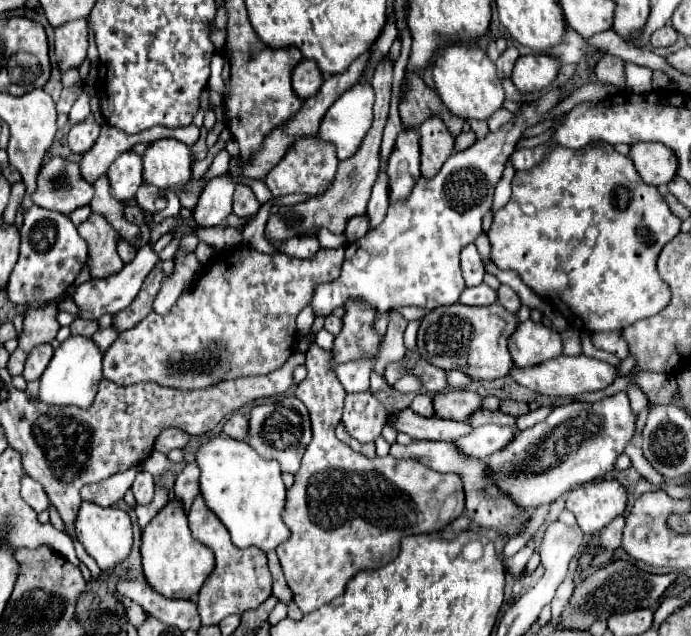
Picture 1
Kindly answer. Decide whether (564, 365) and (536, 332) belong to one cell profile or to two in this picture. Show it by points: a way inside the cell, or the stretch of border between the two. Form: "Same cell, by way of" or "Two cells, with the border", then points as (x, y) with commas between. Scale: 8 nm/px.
Two cells, with the border (515, 364), (518, 367), (531, 367), (532, 365), (539, 365), (540, 363), (550, 361), (550, 359), (555, 359), (563, 354)

